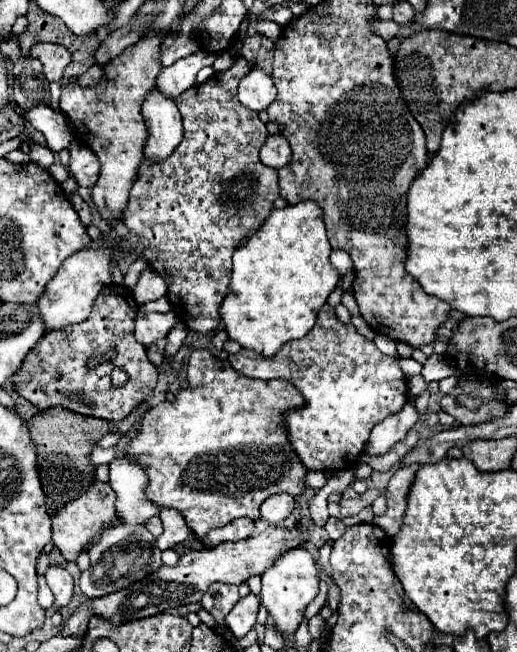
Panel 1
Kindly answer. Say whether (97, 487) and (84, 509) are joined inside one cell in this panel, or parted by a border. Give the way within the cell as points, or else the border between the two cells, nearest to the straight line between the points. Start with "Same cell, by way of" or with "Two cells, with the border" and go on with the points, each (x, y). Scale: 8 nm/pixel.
Same cell, by way of (81, 505)

